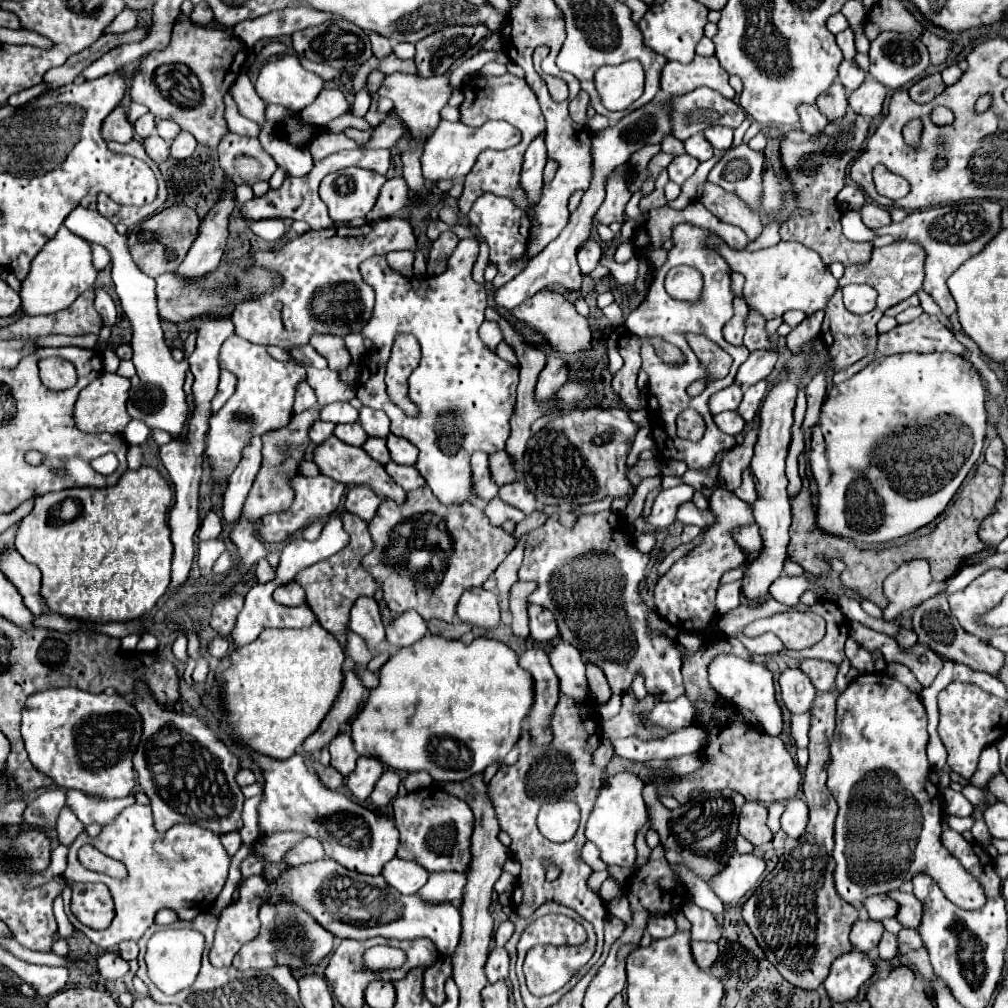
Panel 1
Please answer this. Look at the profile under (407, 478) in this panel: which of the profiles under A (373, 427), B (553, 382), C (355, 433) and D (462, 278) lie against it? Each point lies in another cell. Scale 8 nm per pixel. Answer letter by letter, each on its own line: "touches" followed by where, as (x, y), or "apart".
A: apart
B: apart
C: apart
D: touches (421, 474)

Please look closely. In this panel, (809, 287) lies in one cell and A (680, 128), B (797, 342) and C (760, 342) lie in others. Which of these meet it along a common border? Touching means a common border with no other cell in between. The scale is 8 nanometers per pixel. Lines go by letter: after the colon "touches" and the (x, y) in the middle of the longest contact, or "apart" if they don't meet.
A: apart
B: touches (815, 312)
C: touches (758, 312)

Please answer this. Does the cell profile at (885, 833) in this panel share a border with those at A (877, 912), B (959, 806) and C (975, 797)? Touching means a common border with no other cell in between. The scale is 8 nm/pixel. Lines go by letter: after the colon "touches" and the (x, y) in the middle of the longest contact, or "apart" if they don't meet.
A: touches (875, 894)
B: touches (940, 802)
C: apart

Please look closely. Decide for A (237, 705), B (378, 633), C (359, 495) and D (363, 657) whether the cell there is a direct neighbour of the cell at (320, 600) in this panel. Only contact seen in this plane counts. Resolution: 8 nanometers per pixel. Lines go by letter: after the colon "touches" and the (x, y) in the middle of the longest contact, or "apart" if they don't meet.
A: touches (330, 634)
B: touches (351, 607)
C: touches (355, 514)
D: touches (347, 640)

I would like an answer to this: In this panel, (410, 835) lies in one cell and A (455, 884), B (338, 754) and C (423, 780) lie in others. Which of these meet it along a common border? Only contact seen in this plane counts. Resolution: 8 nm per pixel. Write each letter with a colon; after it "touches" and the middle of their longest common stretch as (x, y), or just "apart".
A: touches (448, 869)
B: apart
C: touches (421, 788)

